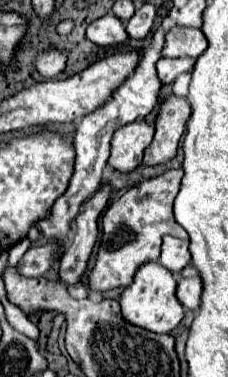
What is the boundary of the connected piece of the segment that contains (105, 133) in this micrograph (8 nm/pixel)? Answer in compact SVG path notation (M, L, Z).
M158 29L152 37L152 45L146 49L142 63L138 63L136 71L132 77L126 79L126 83L122 83L114 95L96 111L88 113L82 117L82 121L76 127L76 135L74 135L74 145L76 145L76 171L72 175L70 187L68 191L54 203L50 215L46 219L42 219L42 223L36 223L30 229L30 237L28 239L36 239L36 237L50 237L50 239L58 239L64 247L68 245L68 233L70 233L70 223L72 219L78 215L80 205L94 195L94 191L100 187L102 181L102 171L104 165L110 157L110 141L112 141L112 133L136 119L144 119L154 105L158 103L158 91L160 91L160 79L156 75L156 61L160 59L160 49L164 43L164 29Z

